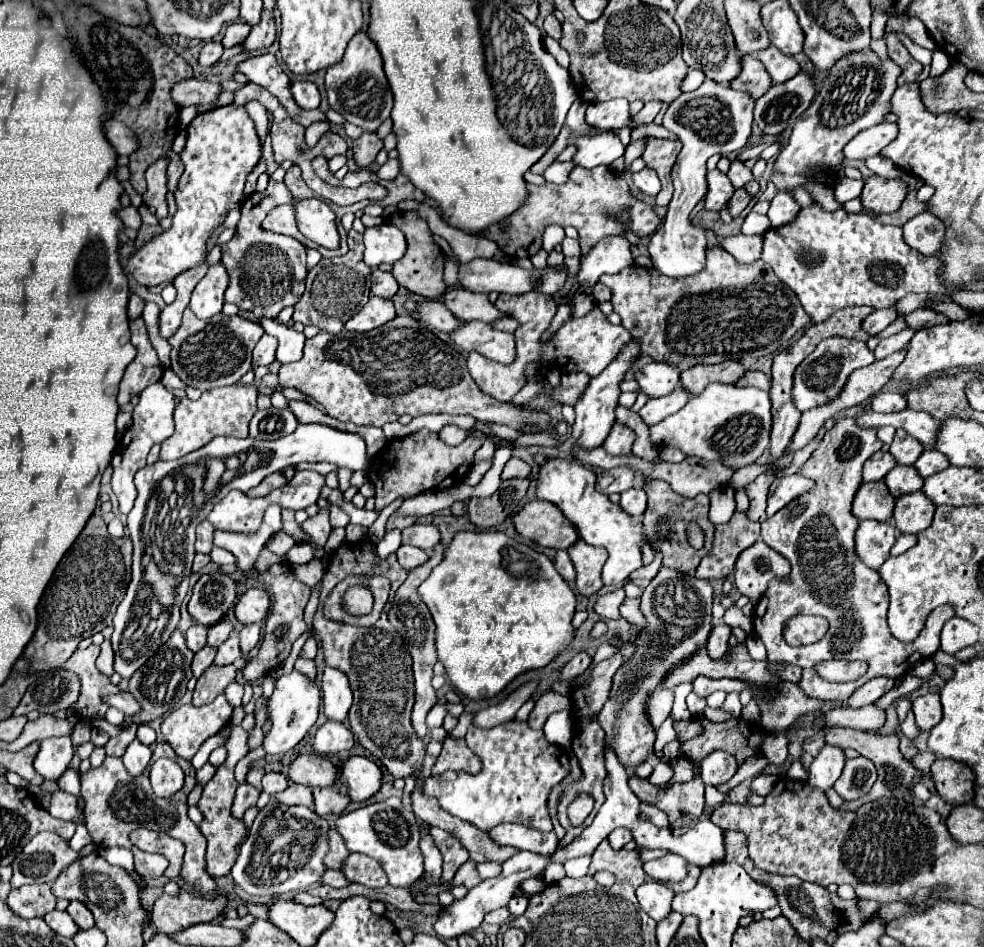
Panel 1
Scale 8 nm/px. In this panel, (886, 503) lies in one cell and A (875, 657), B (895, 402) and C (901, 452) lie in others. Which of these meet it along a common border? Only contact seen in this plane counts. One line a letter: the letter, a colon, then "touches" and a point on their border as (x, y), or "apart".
A: touches (851, 504)
B: apart
C: apart

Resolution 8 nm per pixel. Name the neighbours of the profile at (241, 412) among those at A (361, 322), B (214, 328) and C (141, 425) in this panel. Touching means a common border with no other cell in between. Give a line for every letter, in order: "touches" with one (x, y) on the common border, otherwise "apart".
A: apart
B: touches (219, 386)
C: touches (173, 421)

